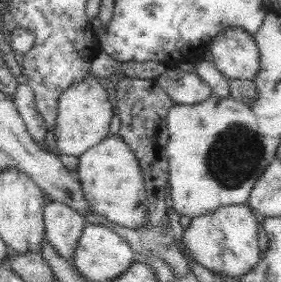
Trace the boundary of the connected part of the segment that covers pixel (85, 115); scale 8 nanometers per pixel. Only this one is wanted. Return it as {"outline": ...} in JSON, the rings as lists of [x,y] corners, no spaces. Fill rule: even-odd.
{"outline":[[[95,73],[87,79],[73,84],[61,99],[58,127],[55,131],[56,142],[61,154],[83,156],[91,148],[102,144],[111,133],[111,123],[115,119],[115,105],[103,80],[97,79]]]}

